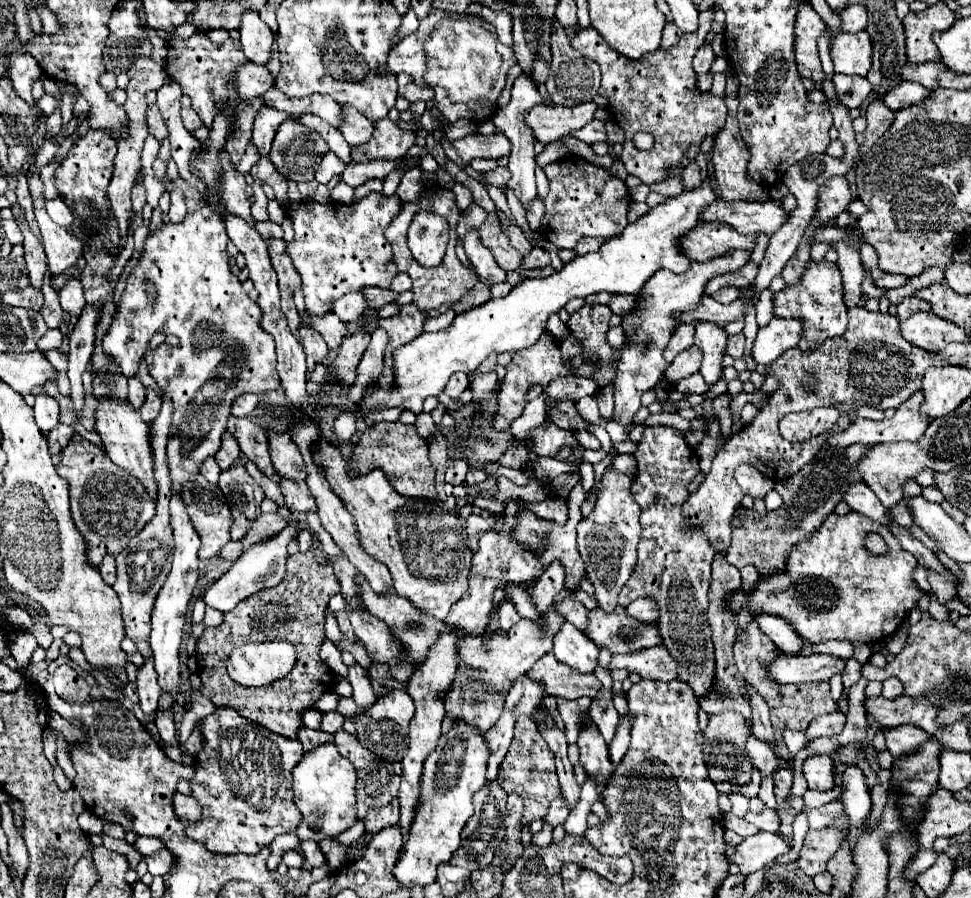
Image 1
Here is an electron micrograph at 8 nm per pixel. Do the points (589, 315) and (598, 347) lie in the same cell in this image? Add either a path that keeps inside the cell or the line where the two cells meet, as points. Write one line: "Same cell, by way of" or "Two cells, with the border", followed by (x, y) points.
Same cell, by way of (591, 329), (595, 337)

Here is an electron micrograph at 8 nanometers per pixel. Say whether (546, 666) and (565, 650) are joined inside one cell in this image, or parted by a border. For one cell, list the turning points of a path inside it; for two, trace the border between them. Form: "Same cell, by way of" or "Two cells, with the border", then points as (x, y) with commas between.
Two cells, with the border (552, 651), (554, 653), (556, 660), (559, 660), (564, 664), (570, 665), (572, 668), (577, 668), (580, 672), (594, 673)

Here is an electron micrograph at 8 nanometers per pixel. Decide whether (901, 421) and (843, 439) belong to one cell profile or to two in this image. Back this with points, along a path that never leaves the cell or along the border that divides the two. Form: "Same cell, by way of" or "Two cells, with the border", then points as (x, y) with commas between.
Same cell, by way of (871, 431)

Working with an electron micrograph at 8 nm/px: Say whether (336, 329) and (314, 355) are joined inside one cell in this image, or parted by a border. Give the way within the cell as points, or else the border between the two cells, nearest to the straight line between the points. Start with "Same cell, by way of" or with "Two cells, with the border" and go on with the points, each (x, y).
Two cells, with the border (301, 325), (309, 326), (316, 330), (316, 332), (319, 332), (329, 349)

